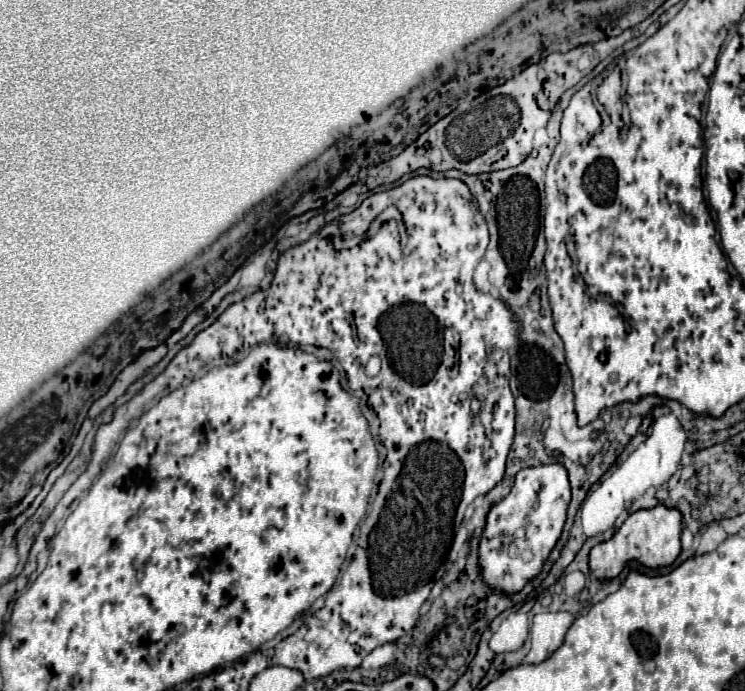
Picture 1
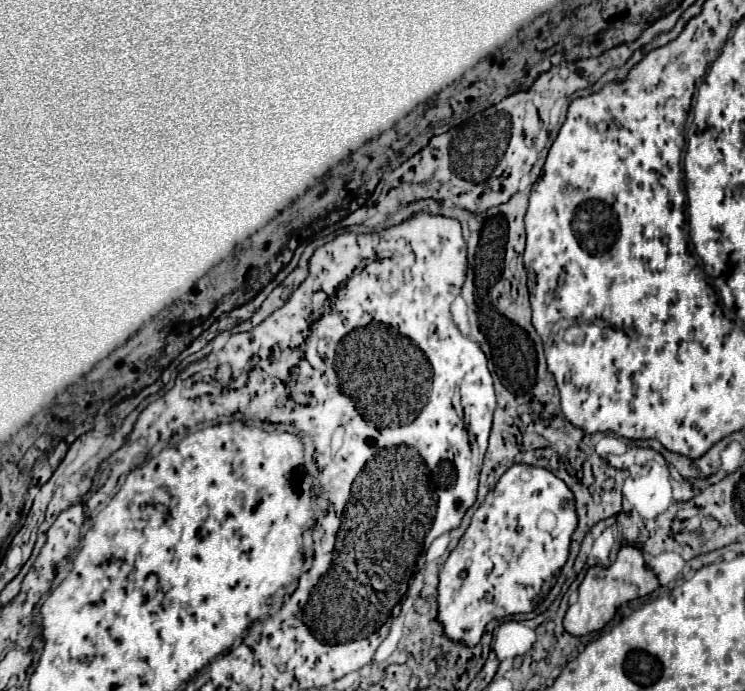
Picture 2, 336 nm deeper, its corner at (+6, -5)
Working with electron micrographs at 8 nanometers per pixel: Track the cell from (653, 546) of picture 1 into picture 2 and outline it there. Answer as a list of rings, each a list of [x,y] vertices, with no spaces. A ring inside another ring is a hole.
[[[623,545],[619,549],[615,561],[609,567],[601,567],[601,565],[589,567],[583,583],[579,585],[579,599],[575,605],[571,605],[567,609],[563,625],[571,635],[587,635],[591,631],[603,629],[603,625],[613,619],[617,607],[621,607],[623,603],[627,603],[631,599],[649,595],[657,587],[659,587],[659,579],[647,567],[643,551],[635,545]]]

